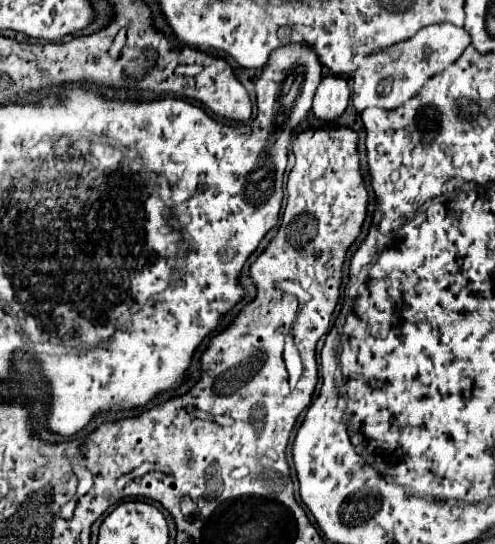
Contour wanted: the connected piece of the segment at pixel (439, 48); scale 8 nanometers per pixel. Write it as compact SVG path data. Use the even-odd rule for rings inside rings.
M443 23L443 25L433 25L433 27L423 27L413 39L409 41L401 41L397 45L391 45L389 49L377 49L377 53L369 53L357 67L357 71L353 73L353 105L357 111L363 111L365 107L381 107L381 109L397 109L399 105L403 105L405 99L413 97L419 93L419 89L423 87L423 83L433 77L435 73L443 71L445 67L449 67L461 53L463 49L469 45L469 33L465 33L463 27L451 25L451 23Z

